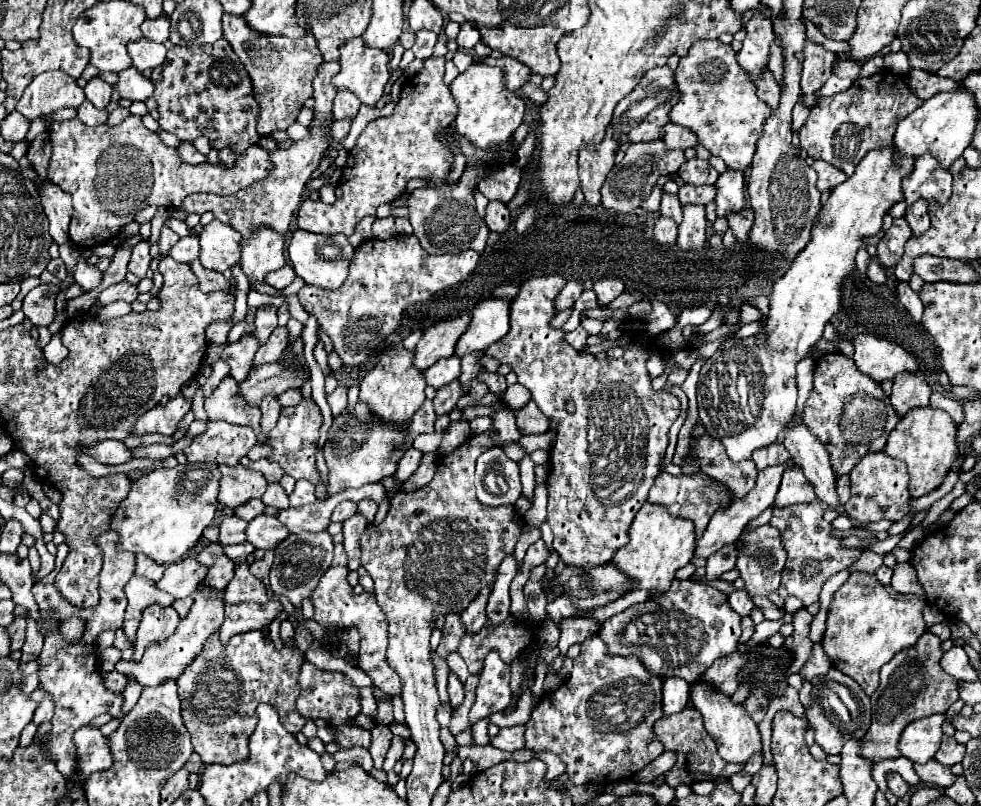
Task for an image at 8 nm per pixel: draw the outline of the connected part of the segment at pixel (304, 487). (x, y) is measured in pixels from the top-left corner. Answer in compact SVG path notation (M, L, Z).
M306 479L296 481L296 489L290 495L290 507L298 507L298 505L308 505L314 503L316 495L314 495L314 485Z

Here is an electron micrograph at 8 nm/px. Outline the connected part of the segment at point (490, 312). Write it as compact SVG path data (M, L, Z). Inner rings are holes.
M486 299L472 311L472 321L468 329L456 343L456 357L462 359L466 353L484 351L488 345L496 343L504 333L508 333L510 299Z

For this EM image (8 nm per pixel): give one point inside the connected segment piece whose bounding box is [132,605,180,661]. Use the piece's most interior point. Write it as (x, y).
(158, 623)

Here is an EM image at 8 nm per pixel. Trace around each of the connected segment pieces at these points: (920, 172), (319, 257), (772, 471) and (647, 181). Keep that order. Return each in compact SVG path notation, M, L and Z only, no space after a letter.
M924 155L914 161L912 173L904 177L902 191L906 205L912 205L918 199L944 205L952 193L952 175L946 169L940 169L934 157Z
M296 229L288 245L288 257L292 261L296 275L302 277L308 285L316 285L322 289L338 289L344 283L344 279L348 277L348 265L354 257L354 251L356 247L352 247L346 235L324 235L306 229Z
M788 461L788 463L780 465L780 467L776 465L776 467L768 467L768 469L760 471L760 473L758 473L756 487L752 489L752 493L748 493L748 495L742 497L742 499L734 499L728 507L718 509L718 511L712 515L712 519L710 519L710 523L708 523L708 527L706 527L706 531L704 531L704 535L696 541L696 553L694 553L694 555L696 555L696 557L708 557L710 553L716 553L720 547L724 547L724 545L728 545L728 543L736 543L736 539L740 537L740 533L742 533L742 529L746 527L746 523L752 521L752 519L756 519L764 509L768 509L768 507L774 503L774 497L776 497L776 491L778 491L782 473L784 473L784 469L790 467L790 465L794 465L794 463Z
M662 141L630 145L624 153L622 163L614 165L614 169L606 177L608 183L604 183L604 187L602 187L602 205L614 213L632 213L650 195L656 181L660 177L666 177L666 175L678 171L684 161L686 161L686 157L682 151L668 151L668 149L664 149Z

